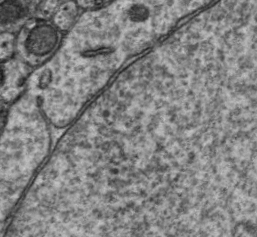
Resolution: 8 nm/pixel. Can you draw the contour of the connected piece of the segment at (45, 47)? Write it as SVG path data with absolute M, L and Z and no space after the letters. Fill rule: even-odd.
M35 17L28 21L16 36L16 56L31 68L36 68L56 53L64 33L51 19Z

